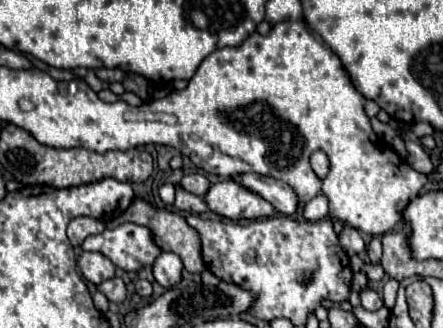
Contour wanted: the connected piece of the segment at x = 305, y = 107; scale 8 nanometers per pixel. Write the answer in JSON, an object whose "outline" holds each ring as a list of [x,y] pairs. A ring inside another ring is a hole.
{"outline":[[[279,22],[267,36],[255,32],[239,48],[215,50],[201,62],[197,72],[199,74],[189,80],[185,90],[173,92],[173,100],[157,100],[151,106],[153,112],[173,114],[177,118],[175,124],[149,120],[129,122],[123,116],[131,106],[123,100],[105,104],[97,94],[53,94],[49,102],[31,112],[29,122],[23,122],[21,128],[29,130],[37,142],[53,148],[81,146],[103,154],[107,150],[129,150],[139,144],[167,144],[177,148],[197,168],[221,178],[227,178],[227,172],[229,178],[247,172],[265,174],[289,184],[301,204],[307,204],[323,192],[329,198],[331,218],[371,236],[381,236],[387,230],[393,230],[403,220],[403,212],[411,198],[417,198],[427,182],[425,174],[415,172],[407,162],[399,160],[389,144],[379,140],[363,112],[365,98],[351,84],[341,60],[321,38],[317,40],[303,22]],[[315,150],[323,150],[329,156],[331,172],[325,180],[317,180],[309,166],[309,156]]]}

